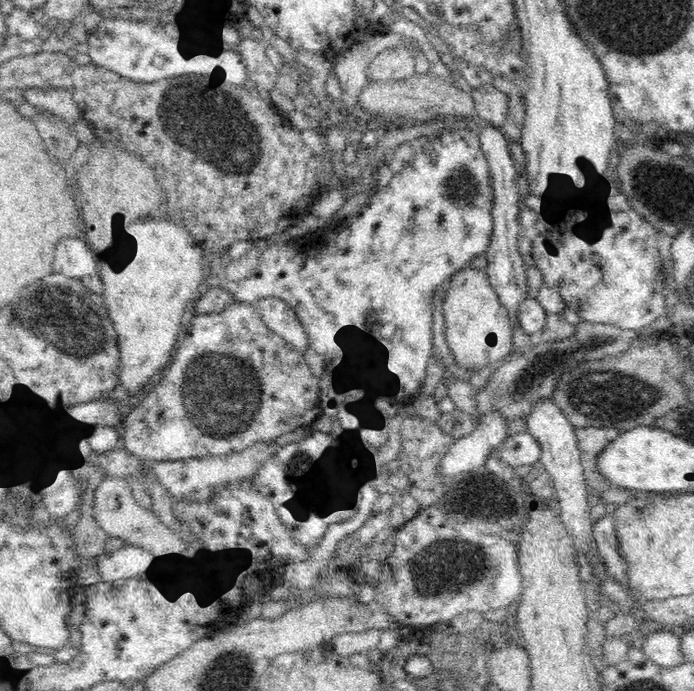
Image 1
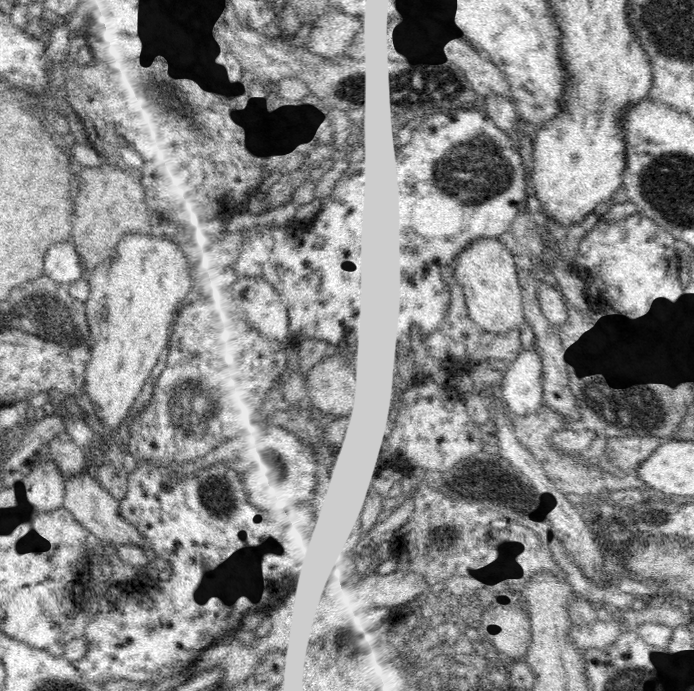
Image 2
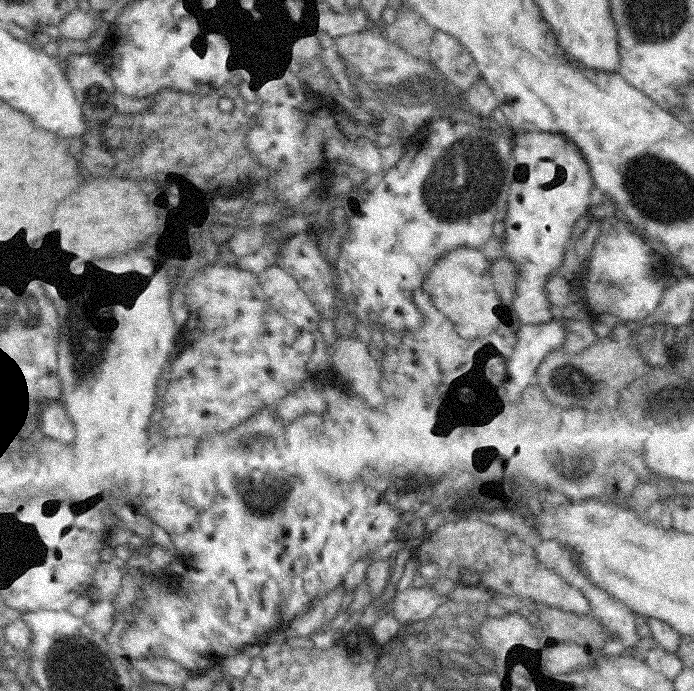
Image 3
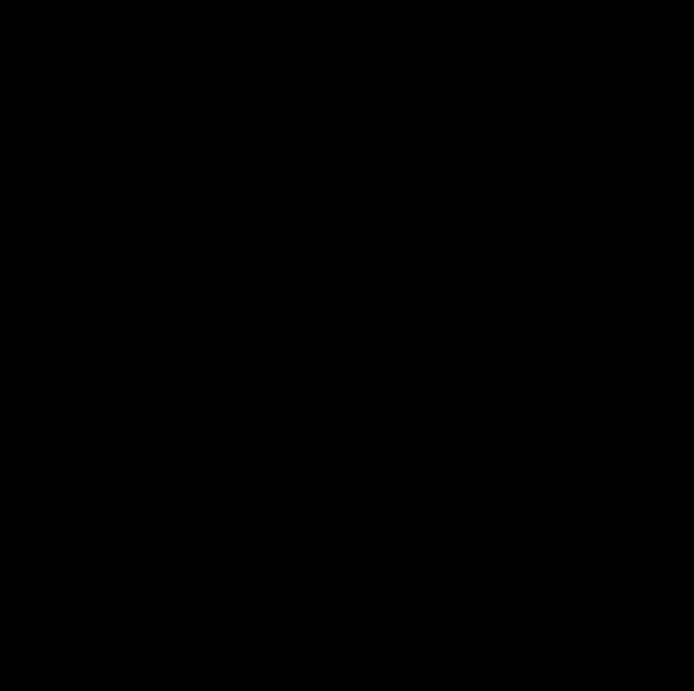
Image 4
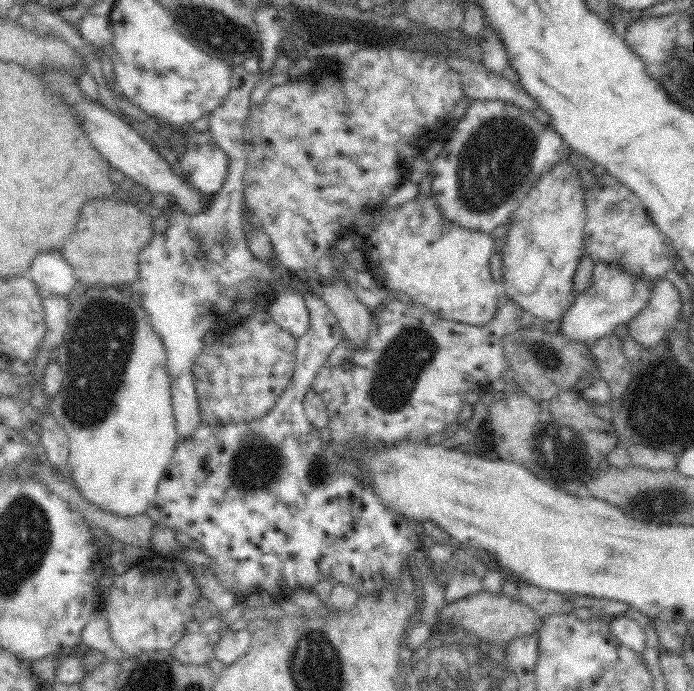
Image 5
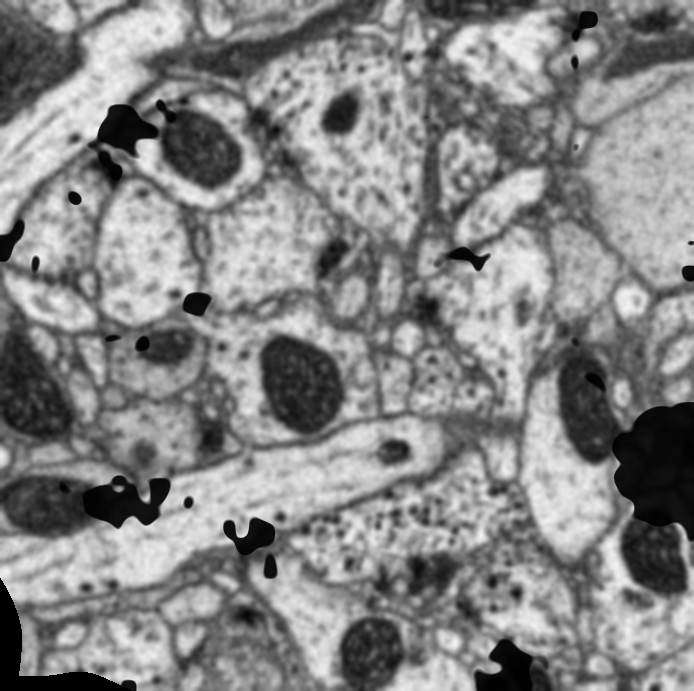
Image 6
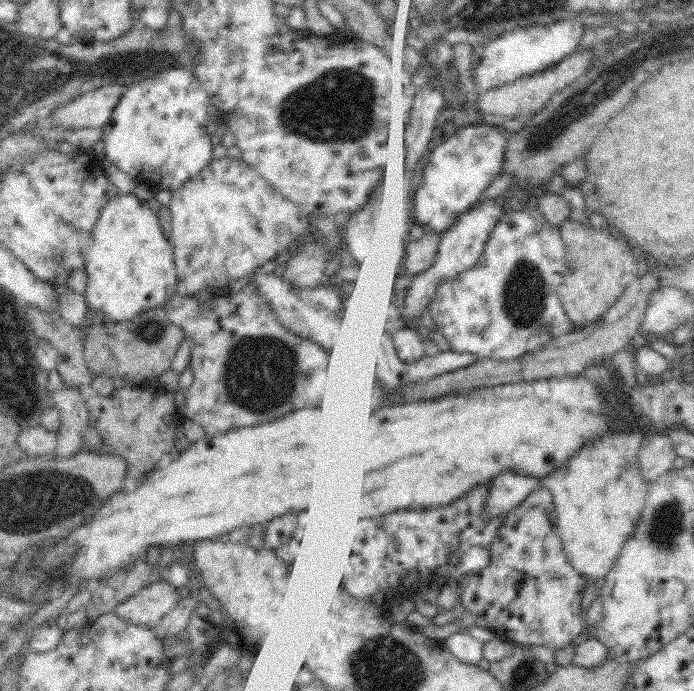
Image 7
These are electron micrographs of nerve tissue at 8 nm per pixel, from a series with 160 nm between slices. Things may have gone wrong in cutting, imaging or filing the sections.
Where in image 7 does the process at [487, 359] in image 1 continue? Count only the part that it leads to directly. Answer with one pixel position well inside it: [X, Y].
[222, 226]

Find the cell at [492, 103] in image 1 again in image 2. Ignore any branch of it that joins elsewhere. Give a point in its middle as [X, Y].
[488, 80]

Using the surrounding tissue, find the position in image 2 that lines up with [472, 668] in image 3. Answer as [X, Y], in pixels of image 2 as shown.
[476, 645]

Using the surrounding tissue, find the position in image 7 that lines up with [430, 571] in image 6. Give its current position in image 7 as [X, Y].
[453, 583]

